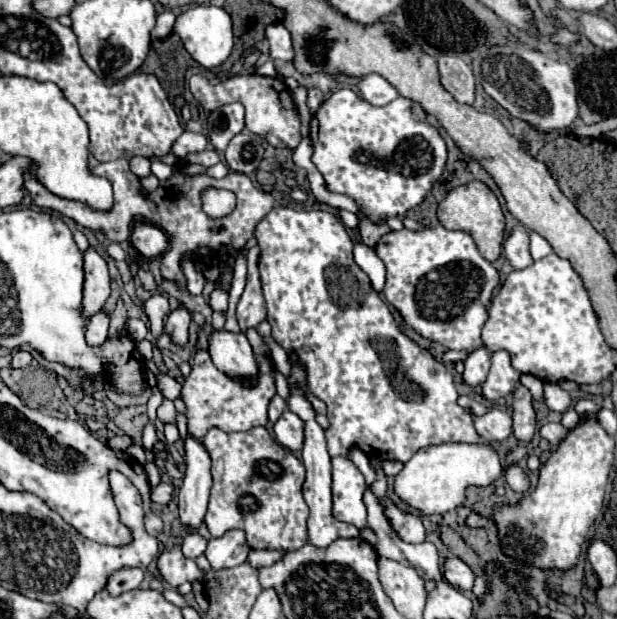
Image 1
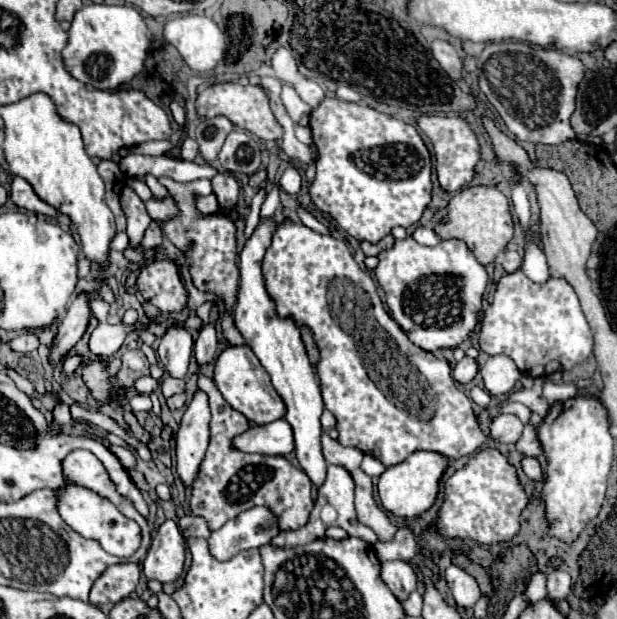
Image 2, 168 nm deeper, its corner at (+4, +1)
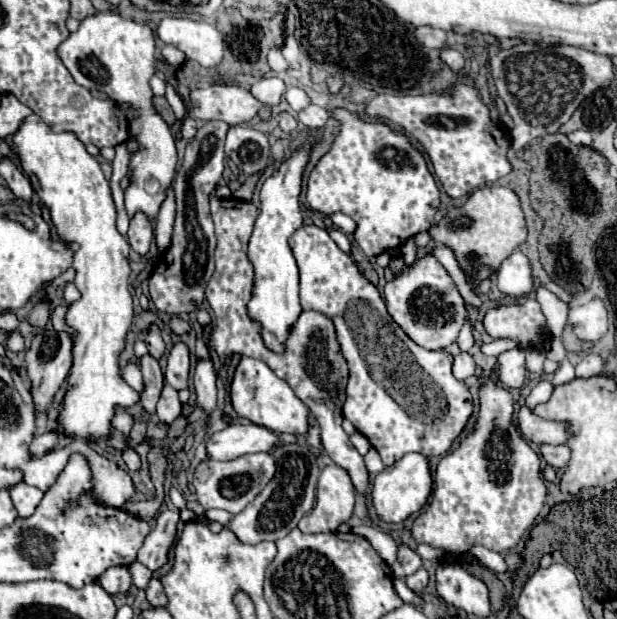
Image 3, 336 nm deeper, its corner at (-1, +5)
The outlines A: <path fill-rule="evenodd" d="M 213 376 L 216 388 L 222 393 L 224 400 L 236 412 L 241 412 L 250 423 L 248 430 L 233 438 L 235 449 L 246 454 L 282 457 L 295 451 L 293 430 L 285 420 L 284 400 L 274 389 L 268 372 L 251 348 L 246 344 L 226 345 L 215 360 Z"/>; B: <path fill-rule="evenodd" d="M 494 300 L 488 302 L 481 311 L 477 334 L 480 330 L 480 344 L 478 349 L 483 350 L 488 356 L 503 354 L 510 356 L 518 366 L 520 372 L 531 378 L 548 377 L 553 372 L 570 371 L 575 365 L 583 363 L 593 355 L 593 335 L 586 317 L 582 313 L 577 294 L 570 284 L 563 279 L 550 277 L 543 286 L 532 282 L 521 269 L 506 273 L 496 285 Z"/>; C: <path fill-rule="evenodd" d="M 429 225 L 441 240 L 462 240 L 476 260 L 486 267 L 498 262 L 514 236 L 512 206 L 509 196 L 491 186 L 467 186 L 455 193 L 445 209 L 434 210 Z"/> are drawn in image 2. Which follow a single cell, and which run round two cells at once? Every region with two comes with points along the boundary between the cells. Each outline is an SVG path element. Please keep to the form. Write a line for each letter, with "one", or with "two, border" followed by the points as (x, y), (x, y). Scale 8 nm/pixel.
A: two, border (284, 419), (276, 419), (262, 424), (250, 424)
B: one
C: one

